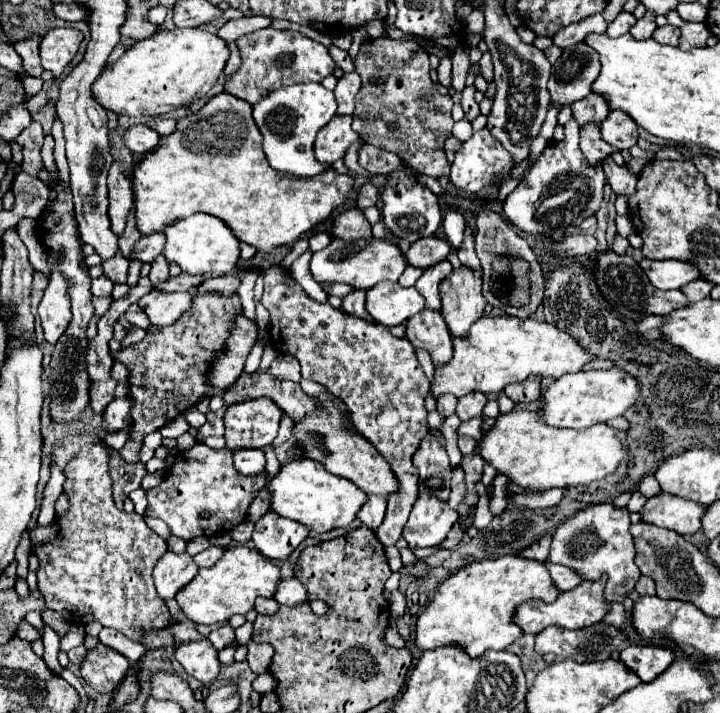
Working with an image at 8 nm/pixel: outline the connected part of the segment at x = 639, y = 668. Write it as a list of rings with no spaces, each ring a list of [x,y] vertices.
[[[629,646],[619,654],[619,662],[633,670],[641,678],[641,682],[655,680],[661,672],[669,668],[673,658],[675,656],[669,648],[657,646]]]

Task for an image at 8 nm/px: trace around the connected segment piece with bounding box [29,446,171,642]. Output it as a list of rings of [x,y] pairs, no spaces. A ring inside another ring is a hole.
[[[85,448],[67,462],[63,474],[63,494],[69,500],[69,510],[63,516],[55,516],[49,526],[31,528],[31,552],[39,558],[37,586],[45,596],[45,606],[59,612],[69,624],[89,624],[93,620],[103,626],[123,632],[127,638],[139,642],[145,632],[169,626],[171,614],[165,602],[157,596],[153,586],[153,566],[167,552],[167,542],[157,536],[139,514],[125,514],[113,502],[111,476],[109,476],[109,448]]]

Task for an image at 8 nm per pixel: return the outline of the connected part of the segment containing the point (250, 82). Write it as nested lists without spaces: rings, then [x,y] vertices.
[[[255,30],[241,36],[237,40],[237,48],[241,54],[241,66],[235,74],[225,78],[225,92],[249,104],[257,104],[261,98],[281,86],[297,82],[321,82],[335,70],[335,62],[329,56],[329,50],[323,44],[301,36],[301,32],[295,30]]]

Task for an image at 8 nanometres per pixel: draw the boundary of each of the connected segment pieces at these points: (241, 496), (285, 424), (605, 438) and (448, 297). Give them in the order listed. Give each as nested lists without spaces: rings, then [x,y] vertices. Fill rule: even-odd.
[[[195,444],[187,452],[179,452],[175,464],[165,474],[157,488],[147,490],[147,516],[161,518],[173,536],[185,542],[199,536],[213,536],[217,532],[229,532],[247,518],[249,504],[255,500],[261,488],[267,484],[267,472],[257,478],[245,478],[237,474],[231,458],[231,450],[213,450],[205,444]]]
[[[283,413],[278,434],[273,441],[274,447],[281,445],[292,436],[293,426],[293,420],[287,414]]]
[[[513,410],[495,418],[493,428],[487,430],[479,442],[477,454],[491,464],[497,474],[507,476],[511,484],[529,492],[545,492],[551,488],[583,486],[613,474],[627,456],[627,436],[623,430],[615,430],[607,424],[583,430],[551,428],[543,424],[541,416],[535,412]]]
[[[461,266],[457,270],[453,270],[439,286],[439,294],[441,294],[441,314],[451,330],[451,334],[455,336],[465,336],[471,328],[473,322],[477,322],[483,316],[483,308],[485,308],[485,298],[481,294],[481,270],[469,270],[467,266]]]

